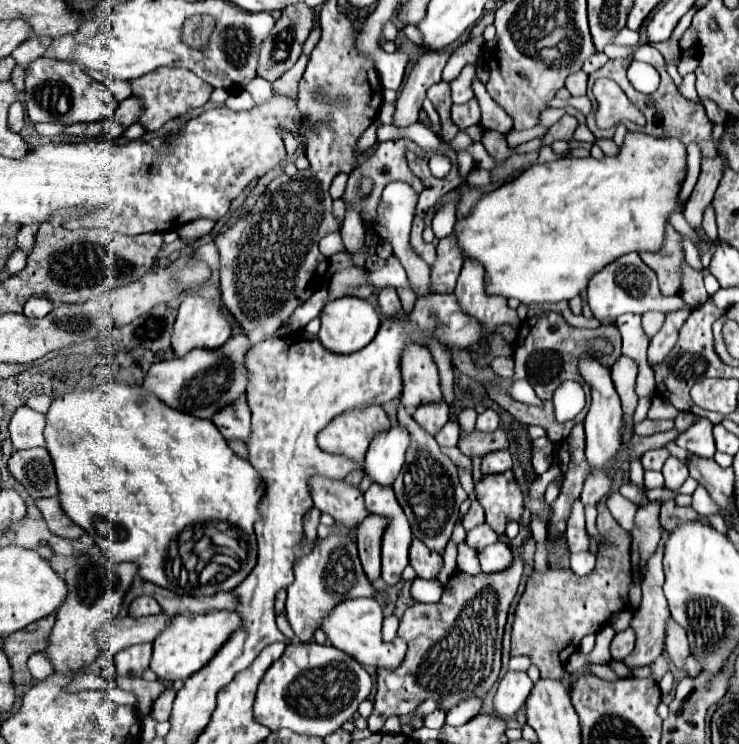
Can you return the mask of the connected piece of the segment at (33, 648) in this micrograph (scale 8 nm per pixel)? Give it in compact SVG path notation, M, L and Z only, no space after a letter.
M46 617L46 619L40 619L38 623L30 623L30 627L24 627L22 631L16 631L14 635L8 635L4 639L4 653L12 663L16 685L32 681L26 661L32 653L46 649L52 627L54 627L54 617Z

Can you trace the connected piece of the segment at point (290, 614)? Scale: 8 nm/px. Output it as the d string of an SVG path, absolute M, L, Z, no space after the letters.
M332 535L326 539L318 539L316 547L310 555L304 555L298 559L294 567L294 583L288 587L288 599L286 599L286 619L294 631L294 635L308 643L312 641L312 635L316 629L322 627L322 621L328 617L328 613L342 601L354 599L354 597L374 597L376 587L368 581L360 559L356 543L350 541L344 535Z

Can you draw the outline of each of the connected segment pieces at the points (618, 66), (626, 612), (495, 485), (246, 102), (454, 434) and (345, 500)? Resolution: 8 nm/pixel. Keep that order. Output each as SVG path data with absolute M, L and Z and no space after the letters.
M642 45L642 47L638 49L638 53L636 53L634 59L646 61L646 63L650 63L654 69L658 69L662 81L660 81L660 87L658 87L654 93L644 95L644 93L638 93L638 91L630 85L630 81L628 81L628 77L626 77L626 69L628 69L628 65L630 65L630 59L610 59L604 67L600 67L594 75L590 75L588 89L592 87L592 83L594 83L598 77L614 79L614 81L624 89L624 93L628 93L628 99L630 99L634 105L638 105L638 107L642 109L642 113L646 115L646 121L648 121L646 127L648 127L648 133L650 133L650 135L656 135L656 137L660 137L660 135L662 135L662 137L680 137L684 145L688 145L688 143L694 141L694 143L700 145L702 157L712 157L714 153L718 153L716 147L714 147L714 141L712 141L712 127L714 127L712 121L706 117L706 111L704 111L702 105L698 105L698 103L686 99L686 97L676 89L676 85L672 83L670 75L666 73L666 63L664 63L662 55L660 55L654 47Z
M622 609L620 613L616 613L610 621L608 621L608 625L616 631L616 633L620 633L622 629L626 629L628 625L630 625L630 619L632 619L632 609Z
M506 471L502 475L486 475L476 483L474 491L486 511L486 523L498 535L504 533L510 521L520 521L524 513L522 489L514 471Z
M246 91L232 93L226 99L226 107L232 111L242 111L242 109L252 109L252 97Z
M444 425L436 433L436 441L440 447L454 447L458 443L458 427L456 425Z
M312 479L310 487L314 505L344 527L358 527L370 515L360 489L346 485L342 479Z

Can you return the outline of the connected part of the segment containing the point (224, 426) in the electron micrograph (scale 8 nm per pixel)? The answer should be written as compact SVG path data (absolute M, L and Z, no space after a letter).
M240 395L234 403L226 405L218 413L214 413L212 423L218 427L218 431L226 439L238 437L238 439L246 441L250 437L250 409L246 403L246 395Z

